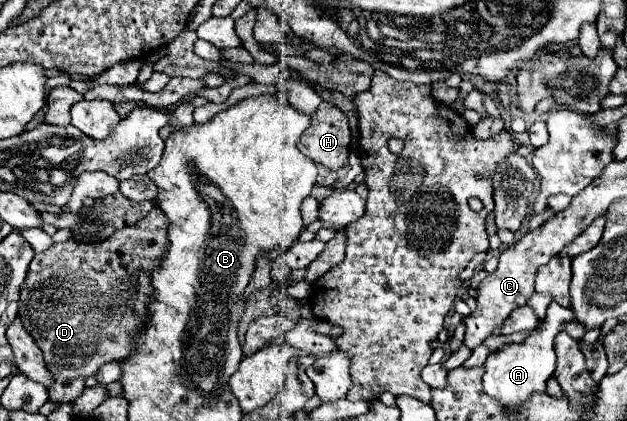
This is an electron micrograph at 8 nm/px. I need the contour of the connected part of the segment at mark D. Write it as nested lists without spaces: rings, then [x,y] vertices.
[[[155,207],[145,219],[137,221],[135,225],[131,227],[125,227],[125,229],[119,229],[115,231],[107,241],[103,243],[97,243],[97,245],[91,245],[91,243],[75,243],[73,239],[65,241],[65,243],[57,243],[57,245],[51,245],[47,251],[43,253],[37,253],[29,265],[29,273],[27,273],[27,279],[23,281],[23,287],[21,287],[21,297],[19,297],[19,319],[23,323],[23,327],[33,335],[35,343],[39,345],[39,349],[43,351],[45,355],[45,363],[47,363],[47,369],[53,373],[53,379],[55,383],[49,387],[49,399],[51,401],[59,401],[59,403],[73,403],[85,389],[85,379],[87,377],[93,377],[97,373],[97,369],[103,365],[103,363],[109,363],[109,361],[119,361],[123,357],[127,357],[133,349],[133,341],[135,341],[135,331],[139,331],[139,327],[143,327],[145,323],[145,317],[147,317],[147,305],[151,301],[151,293],[153,293],[153,287],[151,287],[151,277],[149,277],[149,271],[159,265],[159,259],[163,257],[165,253],[165,247],[167,247],[167,219],[163,215],[163,211],[159,207]]]

